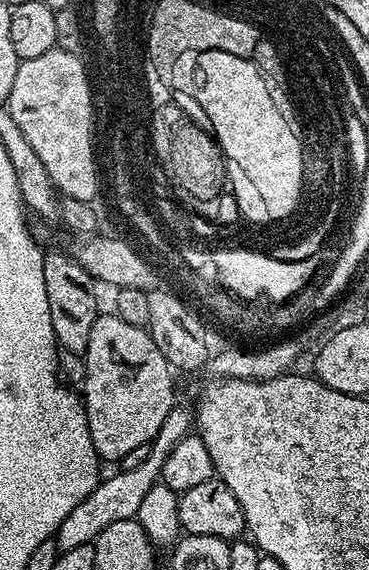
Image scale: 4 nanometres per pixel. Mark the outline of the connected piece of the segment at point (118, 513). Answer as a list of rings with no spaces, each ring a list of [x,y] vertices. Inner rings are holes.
[[[181,404],[173,405],[171,412],[167,412],[167,420],[163,420],[163,428],[159,428],[159,432],[148,445],[147,460],[143,460],[143,464],[139,464],[139,468],[134,470],[121,470],[116,472],[117,474],[111,475],[110,478],[109,475],[102,477],[97,487],[91,492],[91,496],[87,496],[87,500],[83,500],[83,504],[75,504],[75,508],[71,508],[67,520],[63,520],[63,524],[59,524],[55,535],[58,551],[88,546],[99,536],[99,532],[103,532],[103,528],[107,528],[119,520],[136,519],[139,504],[143,504],[147,492],[151,492],[151,488],[158,485],[163,460],[167,460],[171,448],[175,448],[175,444],[179,444],[181,437],[190,433],[194,422],[195,414],[190,407],[188,410]]]

